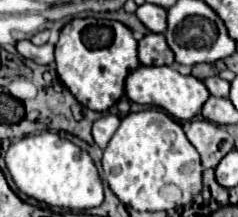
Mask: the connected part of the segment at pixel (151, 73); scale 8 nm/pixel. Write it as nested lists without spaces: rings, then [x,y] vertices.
[[[140,65],[136,71],[132,71],[126,79],[126,95],[134,101],[134,103],[142,103],[142,105],[154,105],[154,107],[162,107],[164,111],[168,111],[172,117],[176,119],[192,119],[200,113],[202,105],[206,103],[206,99],[210,97],[206,85],[192,77],[192,75],[180,75],[176,71],[176,67],[146,67]]]

